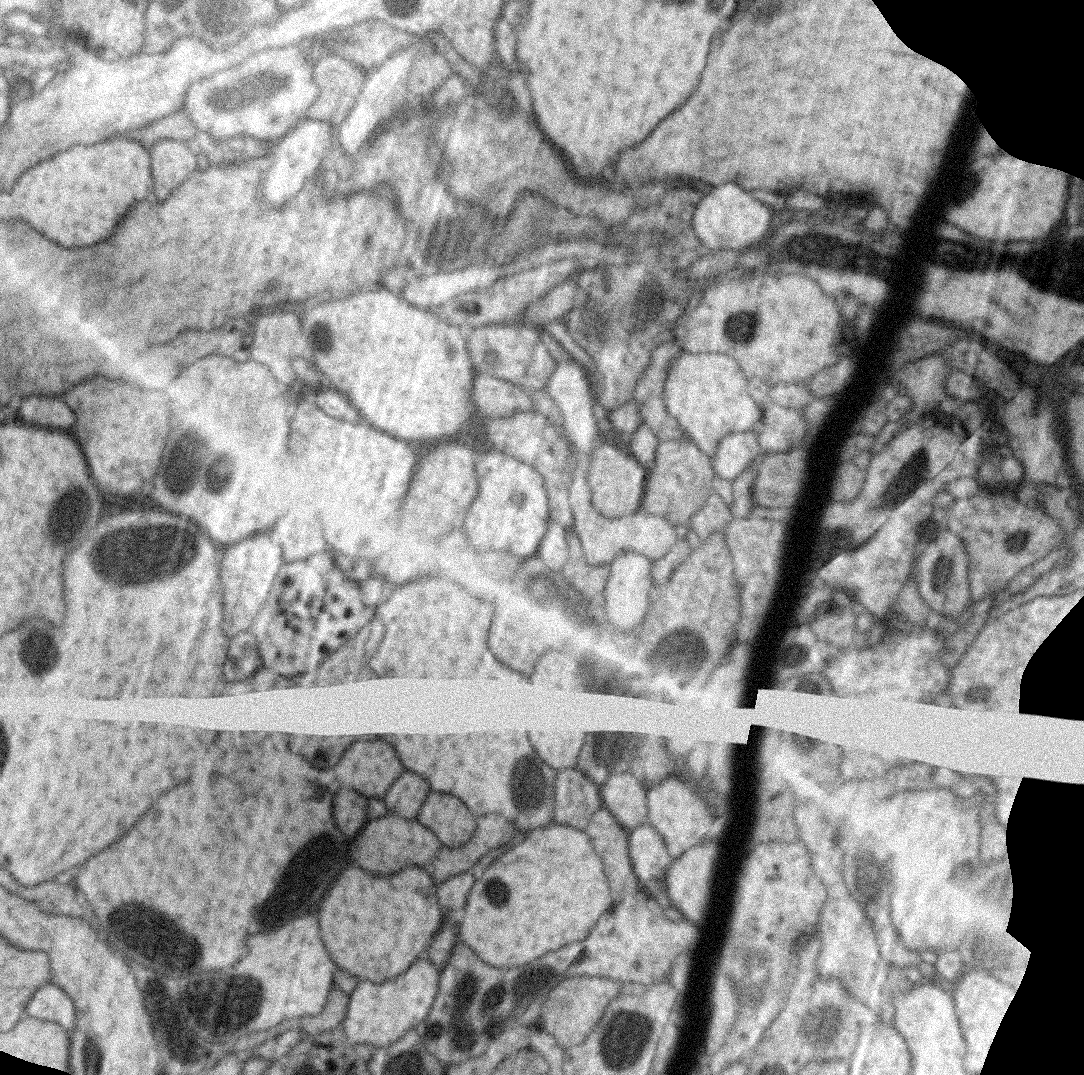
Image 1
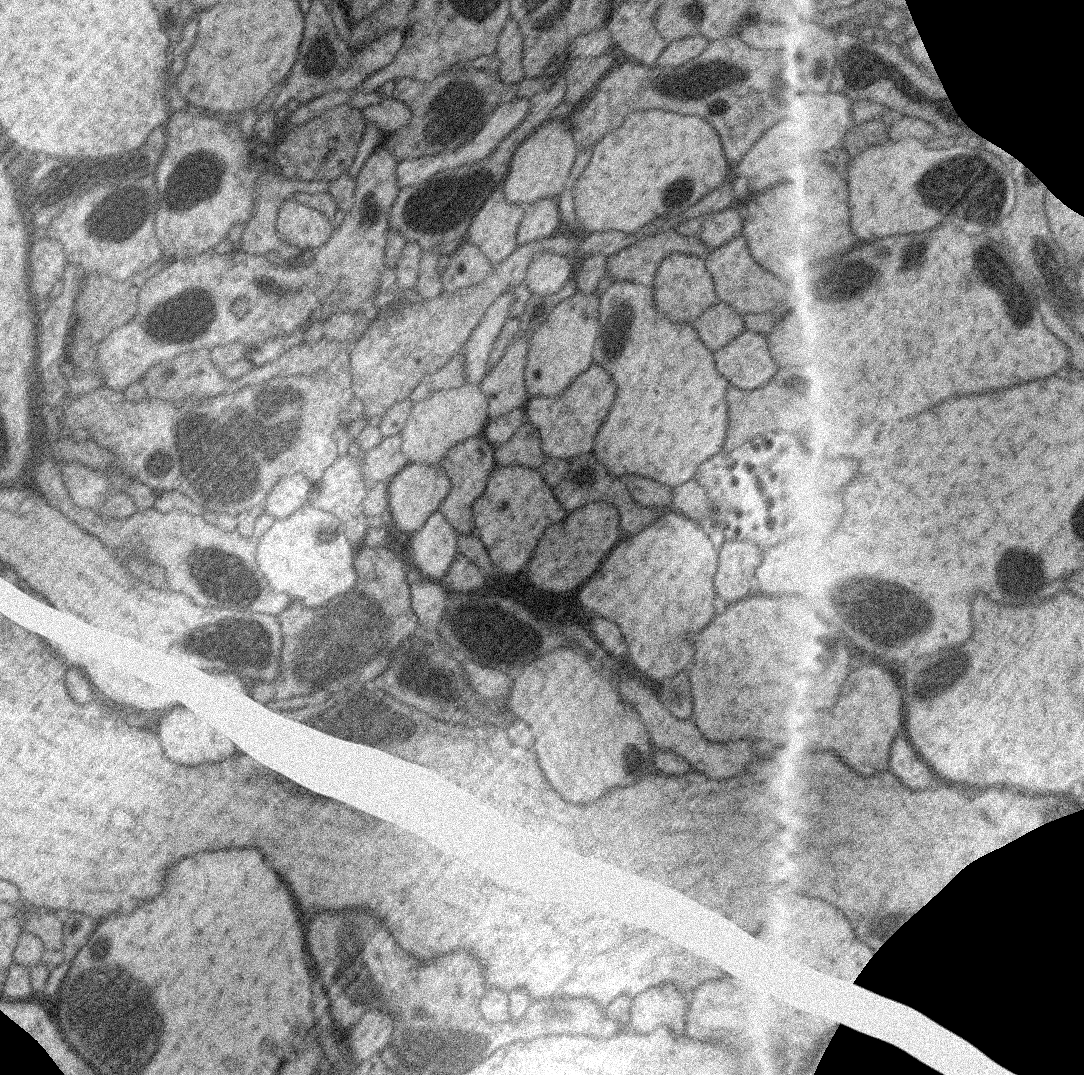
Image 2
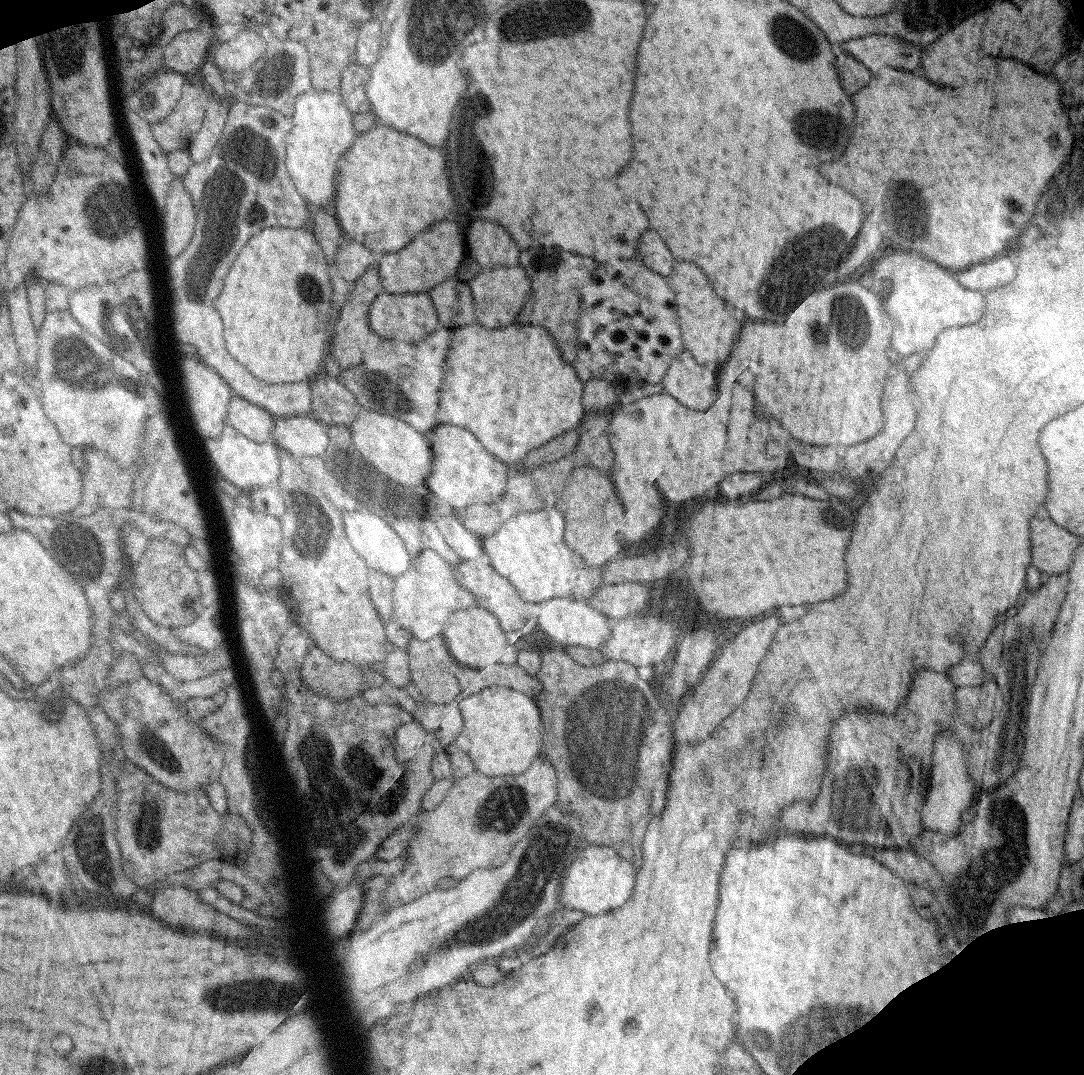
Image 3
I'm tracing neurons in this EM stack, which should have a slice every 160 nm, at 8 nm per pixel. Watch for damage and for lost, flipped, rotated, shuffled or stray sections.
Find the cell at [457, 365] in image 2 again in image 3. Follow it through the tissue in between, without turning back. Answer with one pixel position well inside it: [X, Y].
[381, 584]

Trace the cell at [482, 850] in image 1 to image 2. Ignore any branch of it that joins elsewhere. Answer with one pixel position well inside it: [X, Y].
[640, 263]

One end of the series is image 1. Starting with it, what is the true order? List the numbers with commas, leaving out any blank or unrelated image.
1, 3, 2

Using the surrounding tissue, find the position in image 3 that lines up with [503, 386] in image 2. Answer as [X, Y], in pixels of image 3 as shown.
[411, 524]

